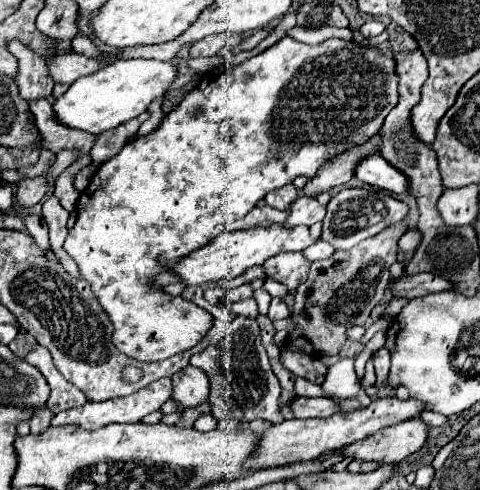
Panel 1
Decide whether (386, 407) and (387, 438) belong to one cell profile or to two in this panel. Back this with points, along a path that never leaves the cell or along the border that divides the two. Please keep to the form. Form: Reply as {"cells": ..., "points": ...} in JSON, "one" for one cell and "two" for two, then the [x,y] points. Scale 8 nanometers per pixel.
{"cells":"two","points":[[334,450],[354,444],[363,438],[368,438],[383,428],[405,423],[405,420],[419,417]]}

